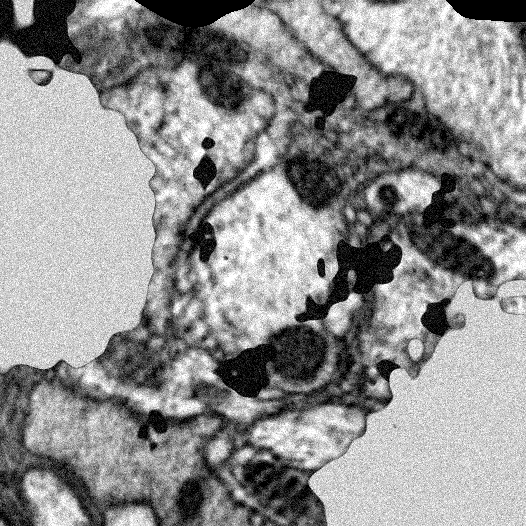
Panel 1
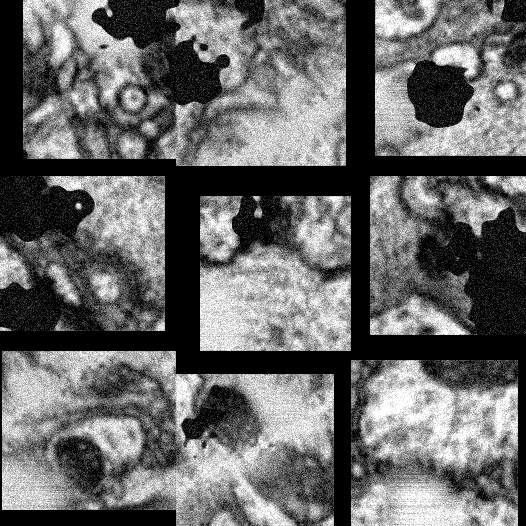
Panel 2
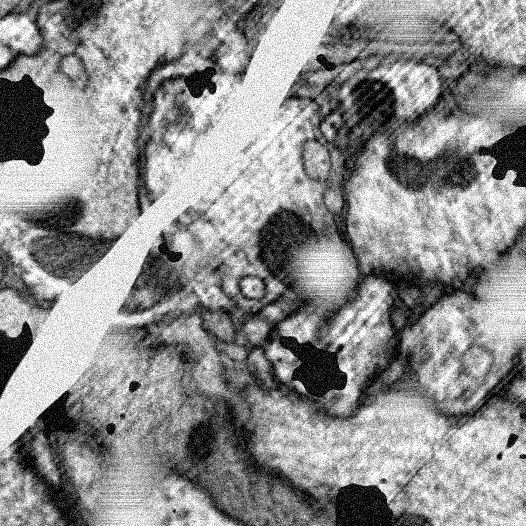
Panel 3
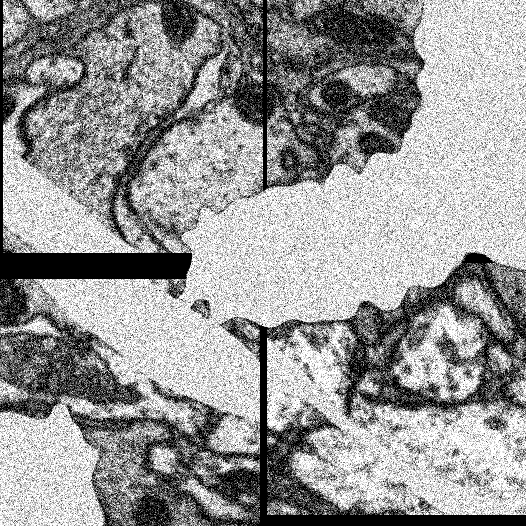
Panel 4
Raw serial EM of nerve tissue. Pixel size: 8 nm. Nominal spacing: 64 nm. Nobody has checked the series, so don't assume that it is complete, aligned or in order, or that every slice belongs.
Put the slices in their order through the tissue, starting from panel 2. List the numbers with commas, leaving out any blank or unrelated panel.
2, 3, 4, 1

